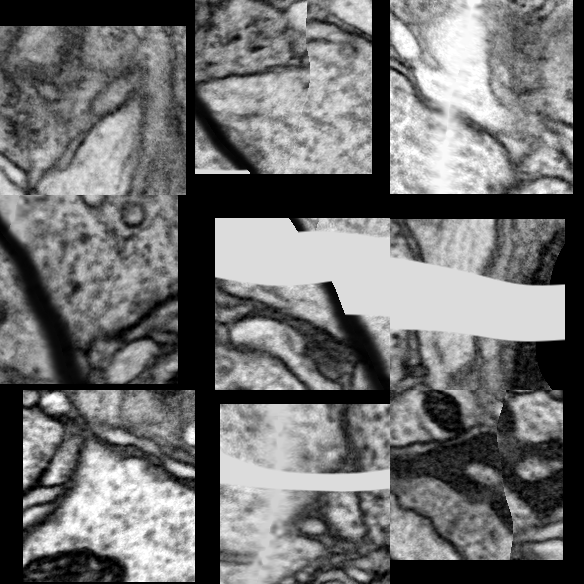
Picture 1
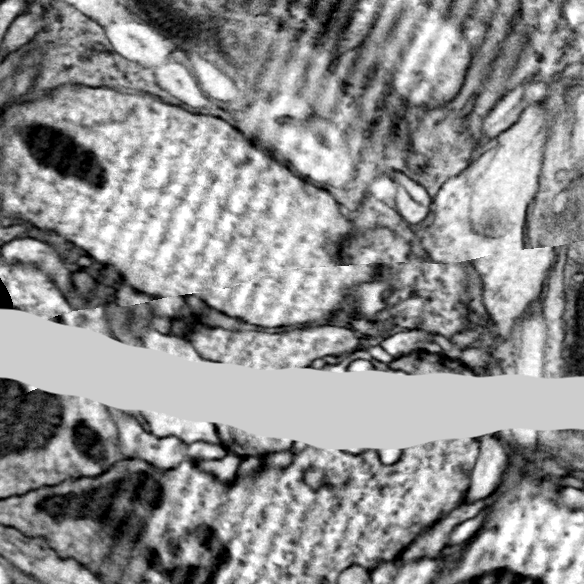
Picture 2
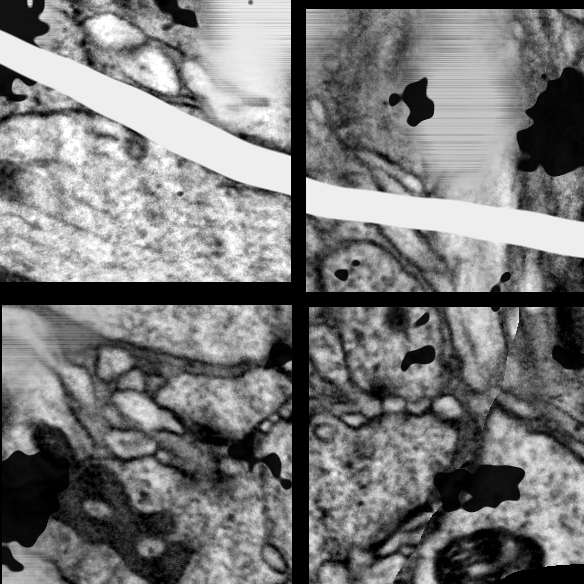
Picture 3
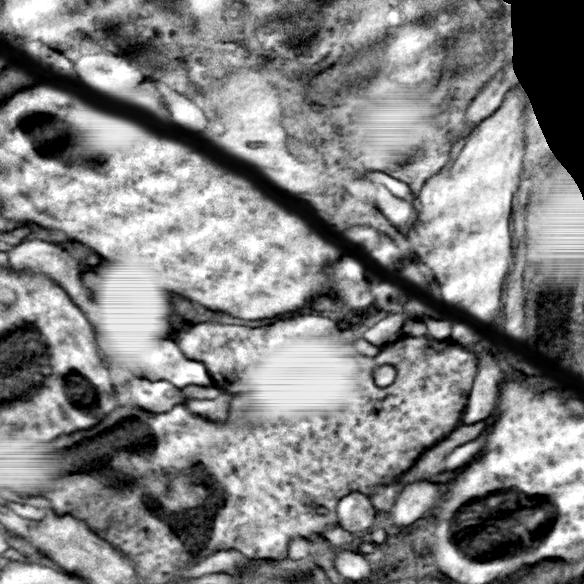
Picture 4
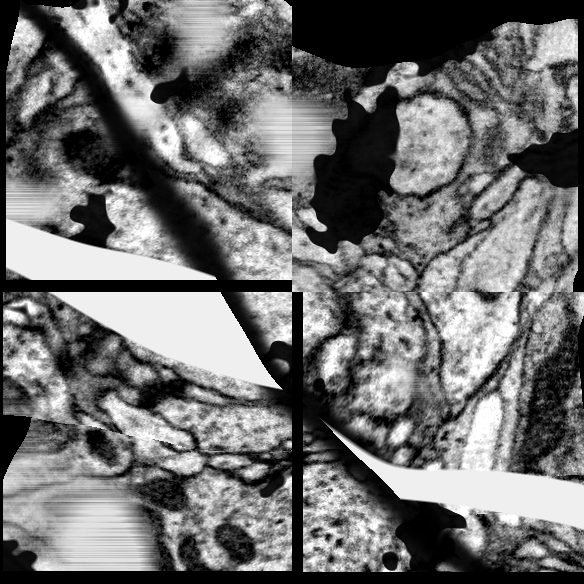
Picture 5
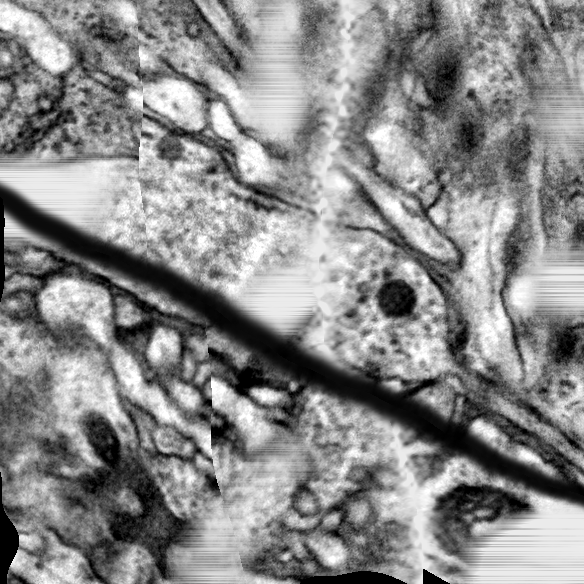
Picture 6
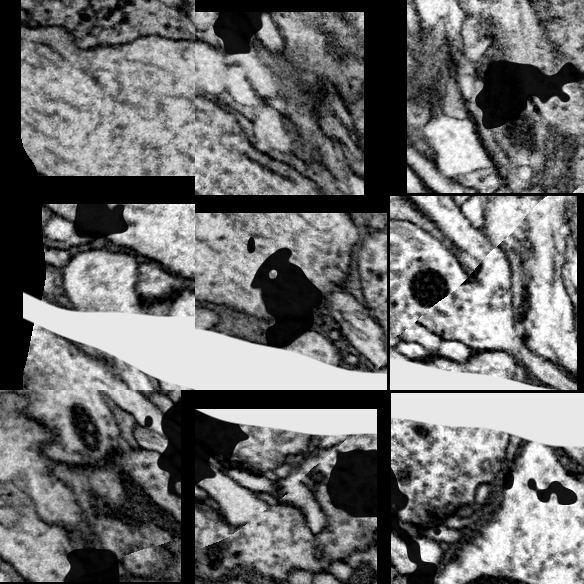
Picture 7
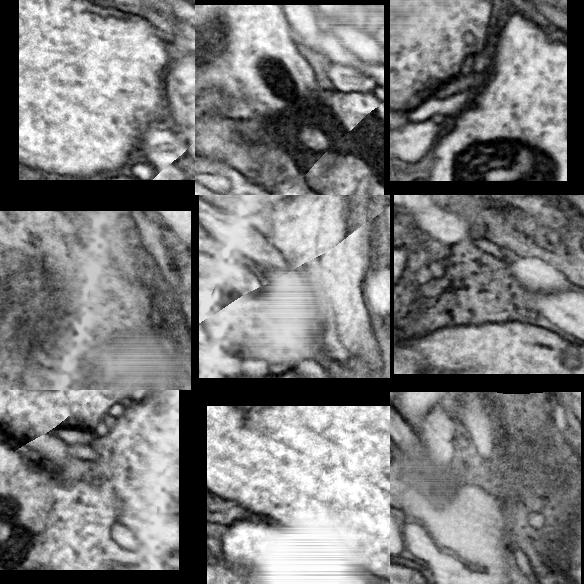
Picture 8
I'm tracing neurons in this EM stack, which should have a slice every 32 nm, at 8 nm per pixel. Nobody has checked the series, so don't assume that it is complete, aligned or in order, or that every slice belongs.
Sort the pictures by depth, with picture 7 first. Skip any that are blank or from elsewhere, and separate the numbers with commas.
7, 6, 8, 3, 1, 4, 2, 5

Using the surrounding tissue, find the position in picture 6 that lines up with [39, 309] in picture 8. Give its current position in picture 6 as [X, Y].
[425, 48]

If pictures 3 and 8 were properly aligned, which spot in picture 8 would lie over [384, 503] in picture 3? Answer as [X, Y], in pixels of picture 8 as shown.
[418, 69]

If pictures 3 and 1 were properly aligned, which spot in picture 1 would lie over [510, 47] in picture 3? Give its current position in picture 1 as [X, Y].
[129, 42]

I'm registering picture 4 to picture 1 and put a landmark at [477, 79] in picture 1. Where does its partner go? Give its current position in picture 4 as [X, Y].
[275, 145]

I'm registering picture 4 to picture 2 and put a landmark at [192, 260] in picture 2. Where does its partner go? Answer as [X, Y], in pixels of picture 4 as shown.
[201, 247]

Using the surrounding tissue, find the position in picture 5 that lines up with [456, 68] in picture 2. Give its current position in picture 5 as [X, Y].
[452, 153]

